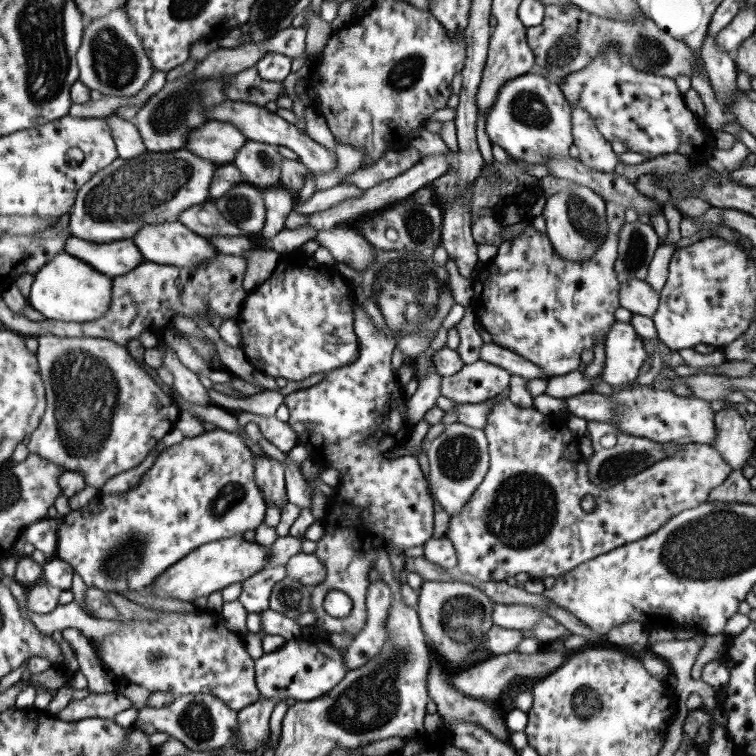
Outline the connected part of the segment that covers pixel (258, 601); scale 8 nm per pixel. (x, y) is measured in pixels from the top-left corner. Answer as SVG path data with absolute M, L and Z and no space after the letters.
M285 565L263 567L241 581L238 598L239 604L247 613L259 614L268 609L268 599L275 585L285 577Z

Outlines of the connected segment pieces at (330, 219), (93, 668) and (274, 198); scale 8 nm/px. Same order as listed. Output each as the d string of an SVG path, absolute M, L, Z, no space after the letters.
M437 154L429 157L421 157L412 167L405 170L401 174L395 176L394 178L384 180L375 184L369 189L363 190L361 195L353 197L351 199L345 199L335 205L321 210L321 212L315 212L313 214L306 215L307 221L304 226L309 226L309 228L315 228L315 230L325 230L337 225L337 222L343 222L343 220L350 220L366 211L375 212L381 210L397 201L401 201L409 197L413 192L429 186L430 182L439 178L443 173L445 173L450 165L444 158L443 154Z
M65 628L65 630L60 630L60 634L74 652L78 664L77 670L86 678L86 688L91 693L116 691L119 681L113 676L112 671L100 664L89 646L87 637L77 628Z
M281 184L261 190L261 198L264 202L264 224L259 230L259 236L271 237L283 229L285 217L292 210L294 201L297 200L291 191L283 189Z

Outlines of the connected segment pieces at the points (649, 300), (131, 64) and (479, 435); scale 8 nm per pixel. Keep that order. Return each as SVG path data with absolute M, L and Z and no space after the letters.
M625 279L617 291L619 307L651 319L658 305L658 292L641 279Z
M124 7L91 19L82 32L75 55L79 82L102 95L123 97L135 96L147 84L154 70Z
M446 424L445 429L426 446L427 482L430 493L443 510L451 515L459 513L467 499L475 492L488 469L488 444L481 429L459 424Z

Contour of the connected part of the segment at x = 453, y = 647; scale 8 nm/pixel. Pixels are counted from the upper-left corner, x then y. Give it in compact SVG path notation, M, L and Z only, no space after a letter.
M422 579L415 608L431 655L437 656L447 666L471 658L475 650L481 649L479 641L492 625L493 604L483 592L469 583Z

